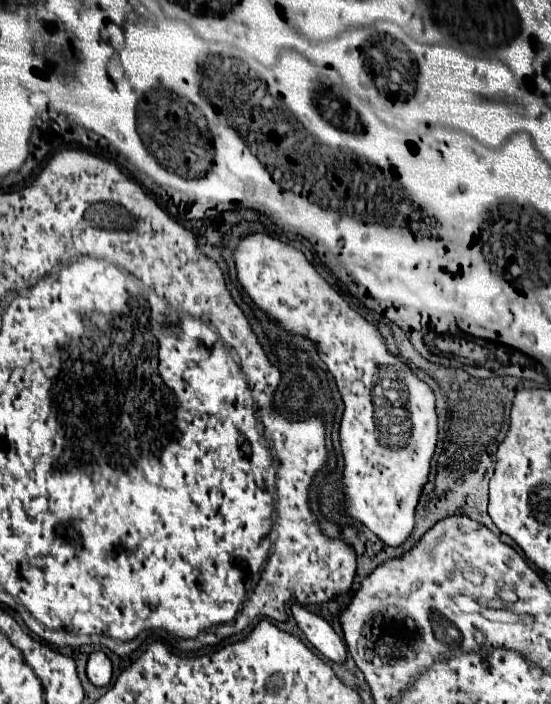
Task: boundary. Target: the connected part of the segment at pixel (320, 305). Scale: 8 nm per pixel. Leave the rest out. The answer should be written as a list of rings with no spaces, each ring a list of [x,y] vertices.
[[[249,233],[243,235],[233,249],[233,261],[237,269],[237,281],[251,297],[251,301],[263,313],[267,313],[269,321],[279,329],[313,341],[321,361],[327,365],[337,383],[345,405],[339,425],[339,441],[345,461],[343,475],[339,479],[343,493],[343,515],[369,527],[387,545],[401,545],[413,531],[415,507],[425,483],[429,481],[431,459],[437,447],[439,417],[433,389],[399,355],[389,351],[379,327],[353,311],[345,295],[323,279],[299,249],[287,247],[267,233]]]

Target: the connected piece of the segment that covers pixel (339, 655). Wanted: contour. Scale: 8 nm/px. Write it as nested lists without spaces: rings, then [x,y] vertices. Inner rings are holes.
[[[291,605],[291,613],[293,619],[297,623],[297,627],[305,633],[307,641],[327,659],[335,661],[335,663],[343,663],[347,657],[347,647],[343,643],[343,639],[333,631],[333,627],[319,615],[307,611],[301,605]]]

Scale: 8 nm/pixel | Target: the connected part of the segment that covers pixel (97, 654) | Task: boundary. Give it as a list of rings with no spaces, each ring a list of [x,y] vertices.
[[[93,651],[89,661],[87,661],[87,677],[89,677],[89,681],[93,685],[97,685],[97,687],[103,687],[103,685],[109,685],[111,675],[113,675],[113,667],[111,667],[109,657],[103,651]]]

